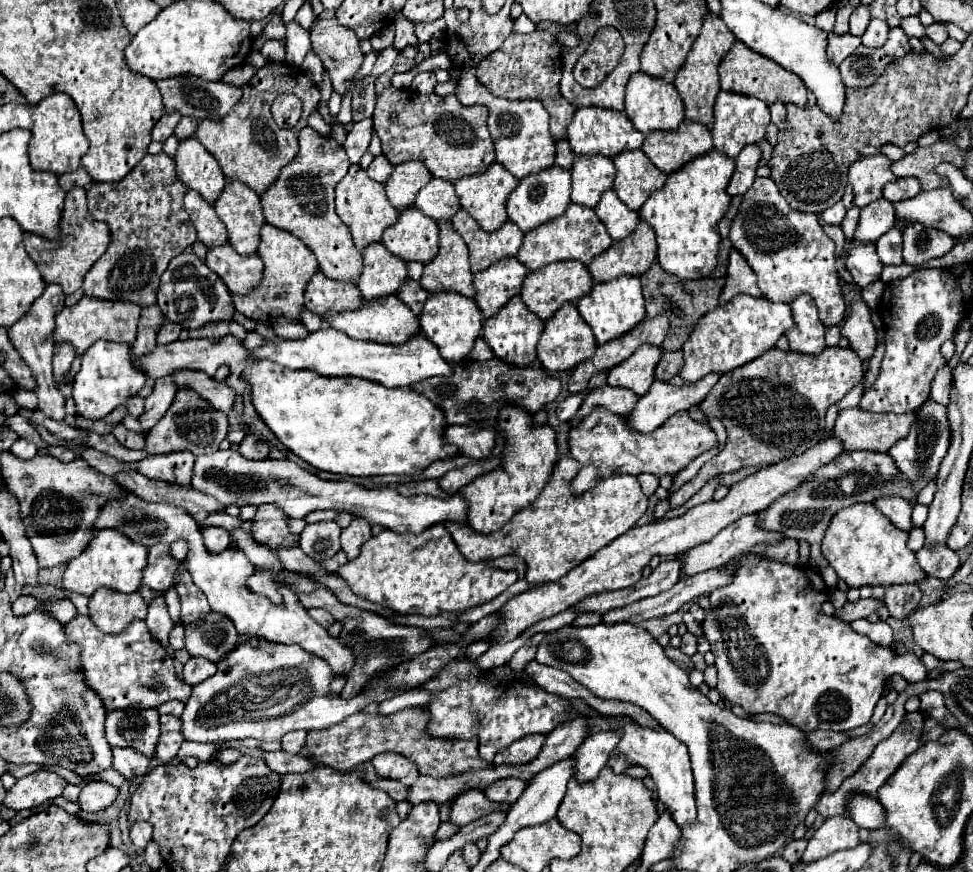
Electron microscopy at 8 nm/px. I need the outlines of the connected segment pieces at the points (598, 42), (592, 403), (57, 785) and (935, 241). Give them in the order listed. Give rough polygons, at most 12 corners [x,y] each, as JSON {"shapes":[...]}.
{"shapes":[[[600,29],[574,67],[576,81],[598,87],[618,65],[622,35]],[[600,385],[586,393],[568,423],[576,427],[594,407],[626,415],[638,395],[622,387]],[[56,773],[18,779],[4,805],[32,809],[62,795],[68,781]],[[904,227],[904,263],[922,265],[954,247],[944,231]]]}

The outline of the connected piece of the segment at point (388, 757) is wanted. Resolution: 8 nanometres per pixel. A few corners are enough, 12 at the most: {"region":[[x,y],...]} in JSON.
{"region":[[380,753],[372,765],[380,777],[406,787],[420,775],[398,753]]}

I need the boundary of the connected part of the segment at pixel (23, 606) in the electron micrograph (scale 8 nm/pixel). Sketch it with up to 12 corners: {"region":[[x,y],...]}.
{"region":[[20,595],[12,609],[16,615],[24,615],[38,607],[38,599]]}

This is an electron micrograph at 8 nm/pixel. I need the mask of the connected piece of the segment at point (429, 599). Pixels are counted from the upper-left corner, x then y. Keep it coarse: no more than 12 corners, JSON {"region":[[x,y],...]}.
{"region":[[444,525],[384,529],[338,575],[400,615],[456,613],[518,579]]}

